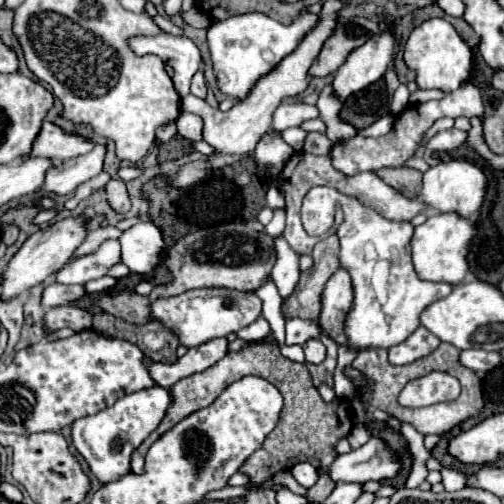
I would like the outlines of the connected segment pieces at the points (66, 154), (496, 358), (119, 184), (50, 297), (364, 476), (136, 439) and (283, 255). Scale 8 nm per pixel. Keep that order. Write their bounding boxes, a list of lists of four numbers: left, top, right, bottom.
[[31,122,95,162],[459,348,503,374],[105,178,131,212],[43,284,85,308],[329,436,401,482],[71,386,173,482],[271,238,299,300]]

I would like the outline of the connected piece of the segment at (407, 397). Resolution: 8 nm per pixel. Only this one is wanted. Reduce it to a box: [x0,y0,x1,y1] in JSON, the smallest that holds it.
[399,372,461,408]

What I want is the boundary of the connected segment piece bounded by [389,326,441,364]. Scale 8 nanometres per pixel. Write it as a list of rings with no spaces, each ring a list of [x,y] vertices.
[[[419,326],[407,340],[389,348],[389,362],[391,364],[409,364],[415,358],[421,358],[421,356],[427,356],[429,352],[433,352],[439,344],[441,344],[441,340],[435,334],[431,334],[427,328]]]

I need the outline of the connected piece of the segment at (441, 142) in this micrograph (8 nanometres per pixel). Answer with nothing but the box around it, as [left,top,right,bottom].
[427,128,467,152]

